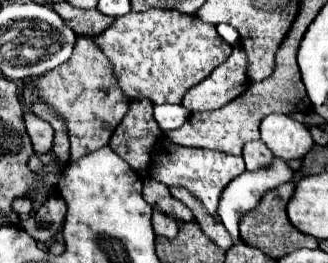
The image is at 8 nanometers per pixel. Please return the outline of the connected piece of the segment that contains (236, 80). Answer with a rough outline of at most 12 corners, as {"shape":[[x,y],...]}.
{"shape":[[246,53],[232,55],[186,91],[192,111],[218,109],[248,85]]}

